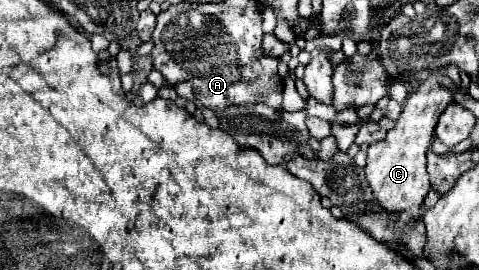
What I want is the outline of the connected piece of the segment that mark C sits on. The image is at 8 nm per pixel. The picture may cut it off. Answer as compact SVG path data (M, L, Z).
M426 78L418 82L418 88L408 96L396 126L386 132L382 142L368 146L366 178L374 190L374 198L382 208L390 212L410 210L420 216L420 204L430 190L430 178L426 172L426 152L434 140L434 126L442 110L452 102L454 90L440 86L438 78Z

